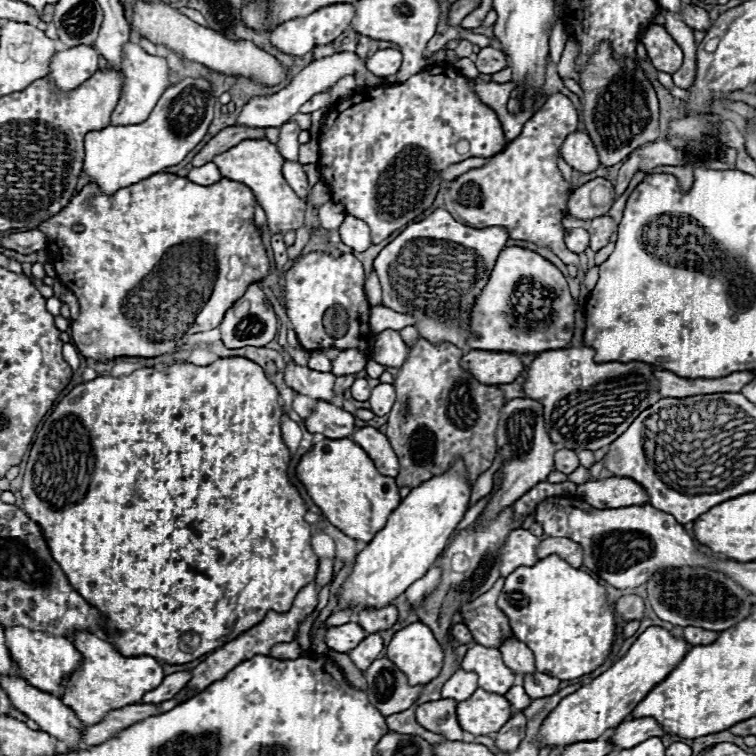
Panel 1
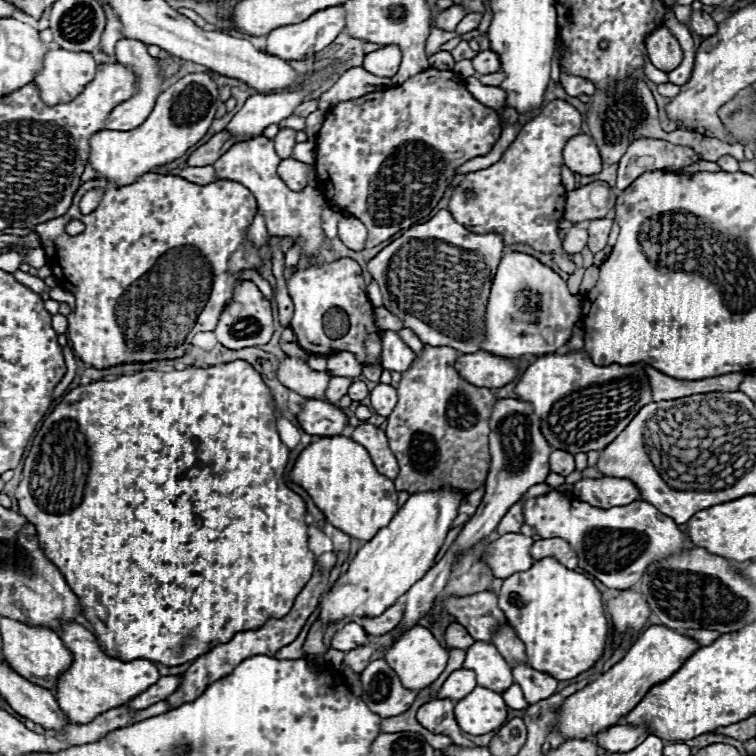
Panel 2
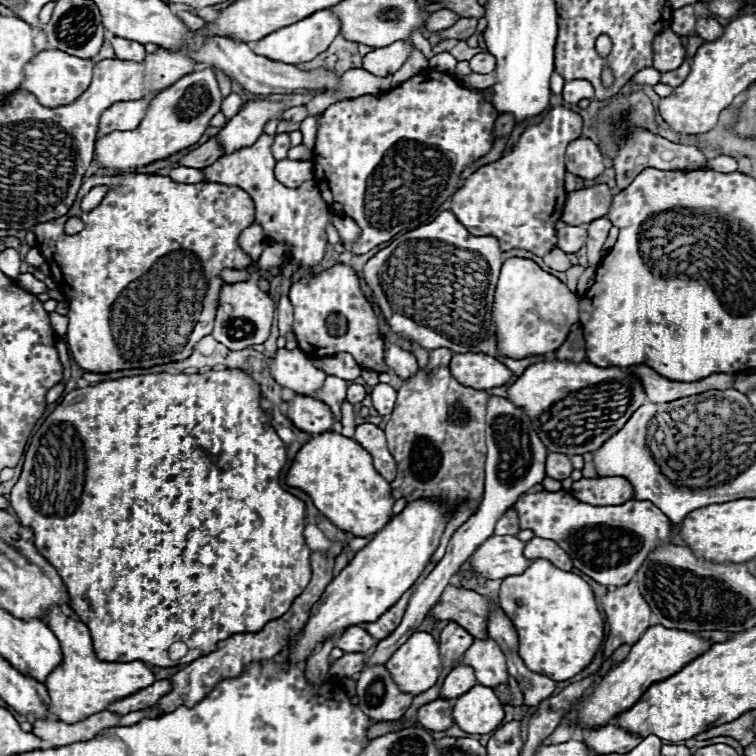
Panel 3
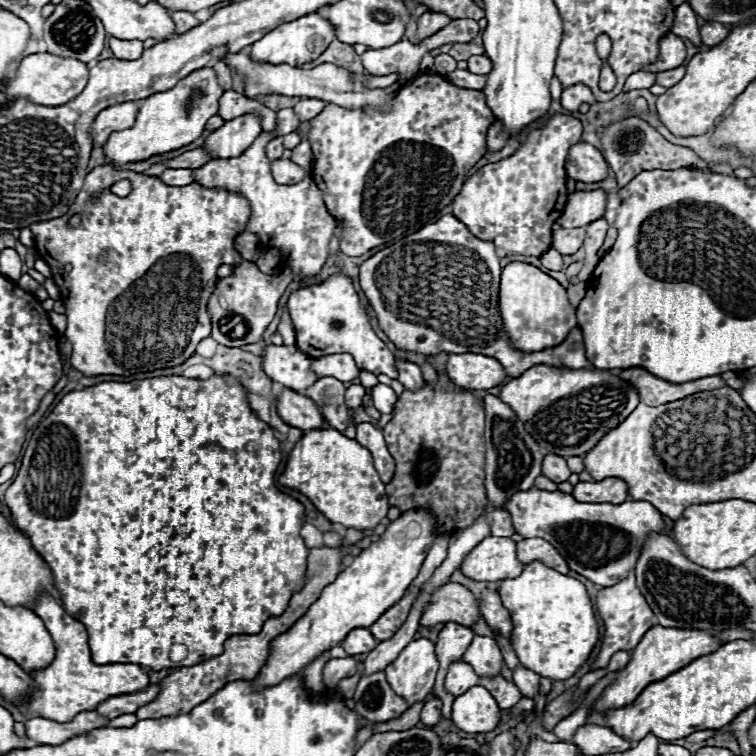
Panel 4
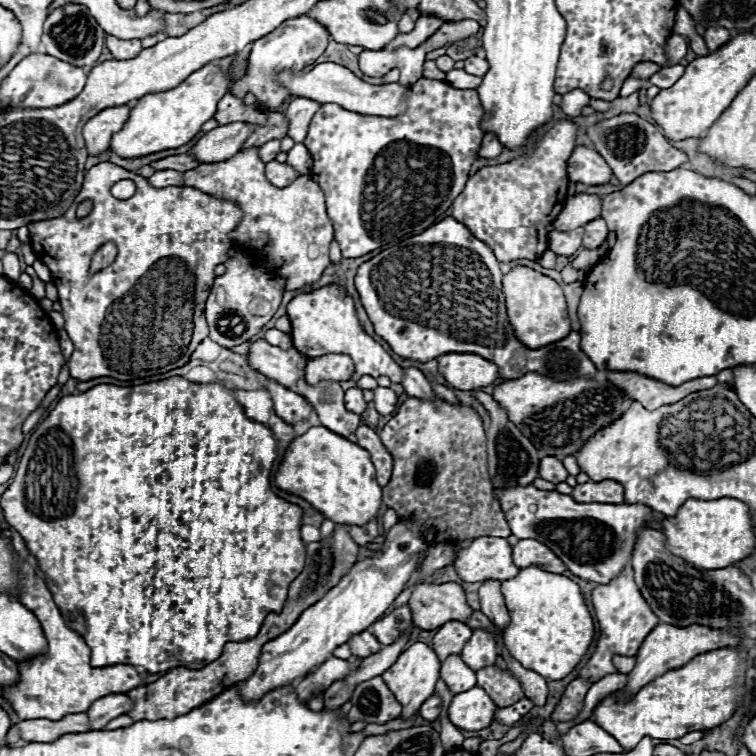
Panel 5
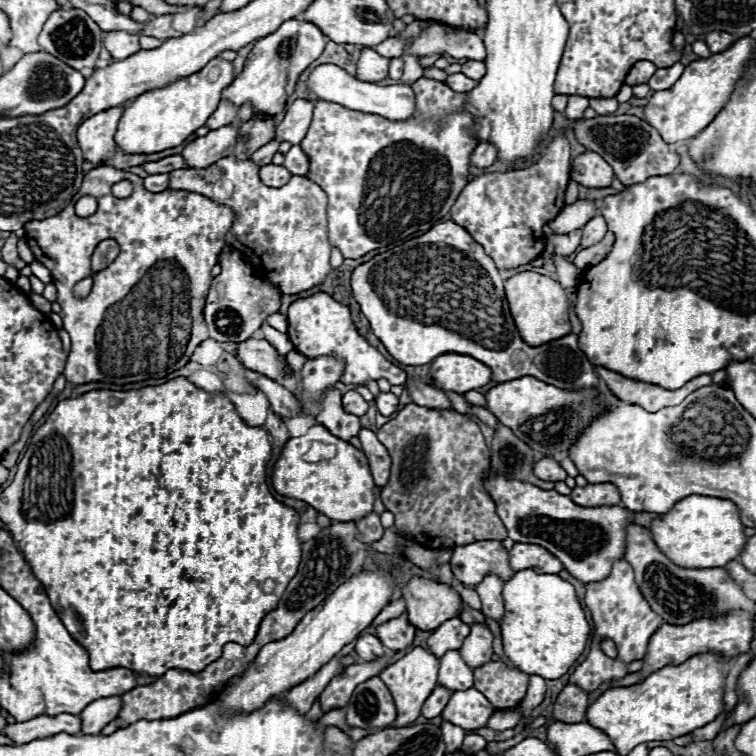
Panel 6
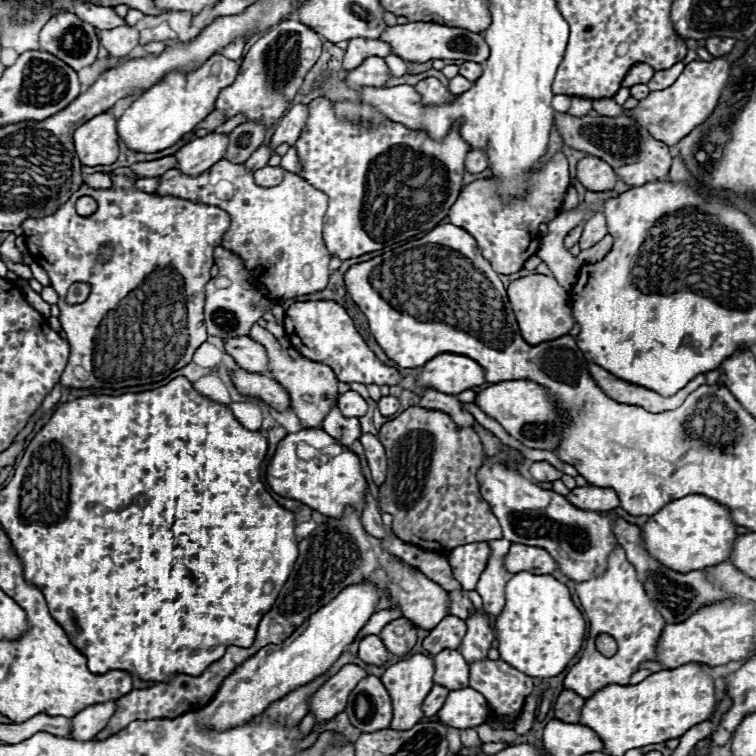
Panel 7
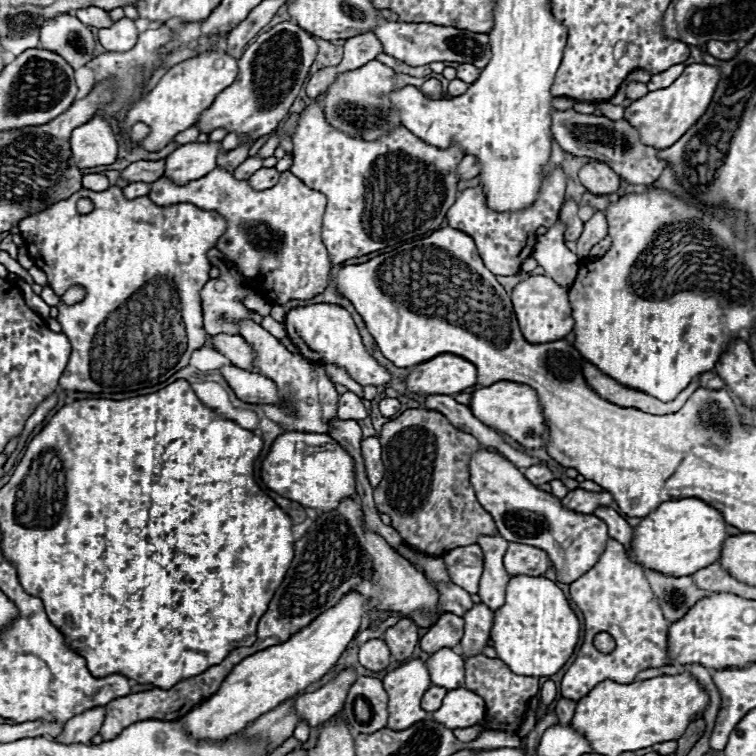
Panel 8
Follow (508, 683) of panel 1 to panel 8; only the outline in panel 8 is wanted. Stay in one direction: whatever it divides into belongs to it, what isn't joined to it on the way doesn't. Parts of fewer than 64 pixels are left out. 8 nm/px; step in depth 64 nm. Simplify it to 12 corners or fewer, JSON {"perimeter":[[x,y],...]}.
{"perimeter":[[484,604],[464,614],[464,656],[482,654],[494,612]]}

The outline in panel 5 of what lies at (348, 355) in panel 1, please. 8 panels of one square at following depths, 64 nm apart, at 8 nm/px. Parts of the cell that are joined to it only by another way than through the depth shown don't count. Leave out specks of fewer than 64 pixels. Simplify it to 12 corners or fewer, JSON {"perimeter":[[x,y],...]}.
{"perimeter":[[326,354],[308,360],[306,382],[350,380],[352,358]]}

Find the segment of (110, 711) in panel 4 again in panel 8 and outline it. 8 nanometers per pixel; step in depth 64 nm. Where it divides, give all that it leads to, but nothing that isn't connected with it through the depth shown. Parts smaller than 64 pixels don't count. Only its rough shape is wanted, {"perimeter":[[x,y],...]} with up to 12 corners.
{"perimeter":[[104,706],[70,718],[56,738],[88,744],[104,724]]}

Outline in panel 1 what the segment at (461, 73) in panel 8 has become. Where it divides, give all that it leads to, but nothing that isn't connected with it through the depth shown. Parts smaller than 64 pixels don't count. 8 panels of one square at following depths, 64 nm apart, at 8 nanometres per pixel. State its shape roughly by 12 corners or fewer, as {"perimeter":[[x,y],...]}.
{"perimeter":[[488,46],[478,52],[476,66],[494,74],[508,66],[502,50]]}

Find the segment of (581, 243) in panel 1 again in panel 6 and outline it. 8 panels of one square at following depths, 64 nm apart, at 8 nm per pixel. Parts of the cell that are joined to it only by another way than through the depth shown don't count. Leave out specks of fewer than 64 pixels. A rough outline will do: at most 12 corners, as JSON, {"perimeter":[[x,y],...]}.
{"perimeter":[[582,230],[548,236],[554,252],[570,256],[582,238]]}

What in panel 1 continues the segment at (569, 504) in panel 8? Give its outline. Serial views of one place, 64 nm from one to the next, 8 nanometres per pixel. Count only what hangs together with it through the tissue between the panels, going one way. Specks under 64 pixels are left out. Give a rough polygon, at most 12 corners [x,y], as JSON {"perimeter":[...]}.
{"perimeter":[[632,478],[590,480],[576,492],[594,508],[648,504]]}

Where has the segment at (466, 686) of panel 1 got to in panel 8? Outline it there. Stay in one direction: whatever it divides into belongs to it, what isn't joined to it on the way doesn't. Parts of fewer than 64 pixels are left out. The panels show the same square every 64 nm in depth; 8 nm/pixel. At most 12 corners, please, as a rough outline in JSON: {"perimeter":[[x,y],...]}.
{"perimeter":[[450,648],[428,658],[430,680],[464,686],[464,658]]}

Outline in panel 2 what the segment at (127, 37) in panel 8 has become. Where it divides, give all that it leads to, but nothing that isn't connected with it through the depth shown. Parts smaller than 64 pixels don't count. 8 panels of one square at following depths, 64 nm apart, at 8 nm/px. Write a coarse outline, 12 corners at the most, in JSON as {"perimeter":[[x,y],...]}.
{"perimeter":[[120,40],[116,58],[136,76],[136,94],[108,116],[108,130],[132,130],[162,92],[158,58],[144,42]]}

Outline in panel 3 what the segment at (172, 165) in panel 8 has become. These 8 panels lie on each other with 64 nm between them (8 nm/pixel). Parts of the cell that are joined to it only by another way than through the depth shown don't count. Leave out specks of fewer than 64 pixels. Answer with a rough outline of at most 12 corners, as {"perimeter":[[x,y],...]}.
{"perimeter":[[252,98],[216,134],[226,154],[256,142],[286,102]]}

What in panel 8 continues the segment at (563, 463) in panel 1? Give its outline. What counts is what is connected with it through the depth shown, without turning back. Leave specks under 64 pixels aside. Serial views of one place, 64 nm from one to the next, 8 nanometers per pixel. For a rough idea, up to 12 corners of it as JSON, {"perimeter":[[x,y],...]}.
{"perimeter":[[530,466],[524,476],[532,484],[552,482],[548,466]]}

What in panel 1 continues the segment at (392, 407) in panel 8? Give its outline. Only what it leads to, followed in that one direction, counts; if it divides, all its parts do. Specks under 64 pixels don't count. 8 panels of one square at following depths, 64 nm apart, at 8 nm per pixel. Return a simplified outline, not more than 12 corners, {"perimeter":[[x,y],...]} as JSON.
{"perimeter":[[392,384],[372,388],[370,410],[386,416],[396,400]]}

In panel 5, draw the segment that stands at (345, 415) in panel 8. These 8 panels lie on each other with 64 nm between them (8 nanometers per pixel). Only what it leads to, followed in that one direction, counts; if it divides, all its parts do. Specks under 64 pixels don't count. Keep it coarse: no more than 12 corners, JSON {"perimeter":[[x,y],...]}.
{"perimeter":[[348,388],[346,408],[362,414],[366,402],[360,388]]}

